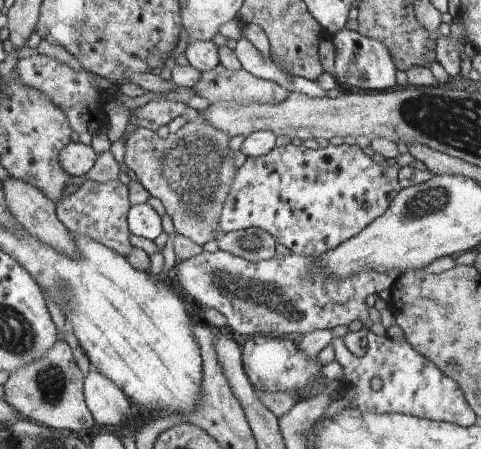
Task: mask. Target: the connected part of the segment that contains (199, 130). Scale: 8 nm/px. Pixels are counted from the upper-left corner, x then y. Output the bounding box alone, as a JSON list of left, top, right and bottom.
[123,114,241,246]

